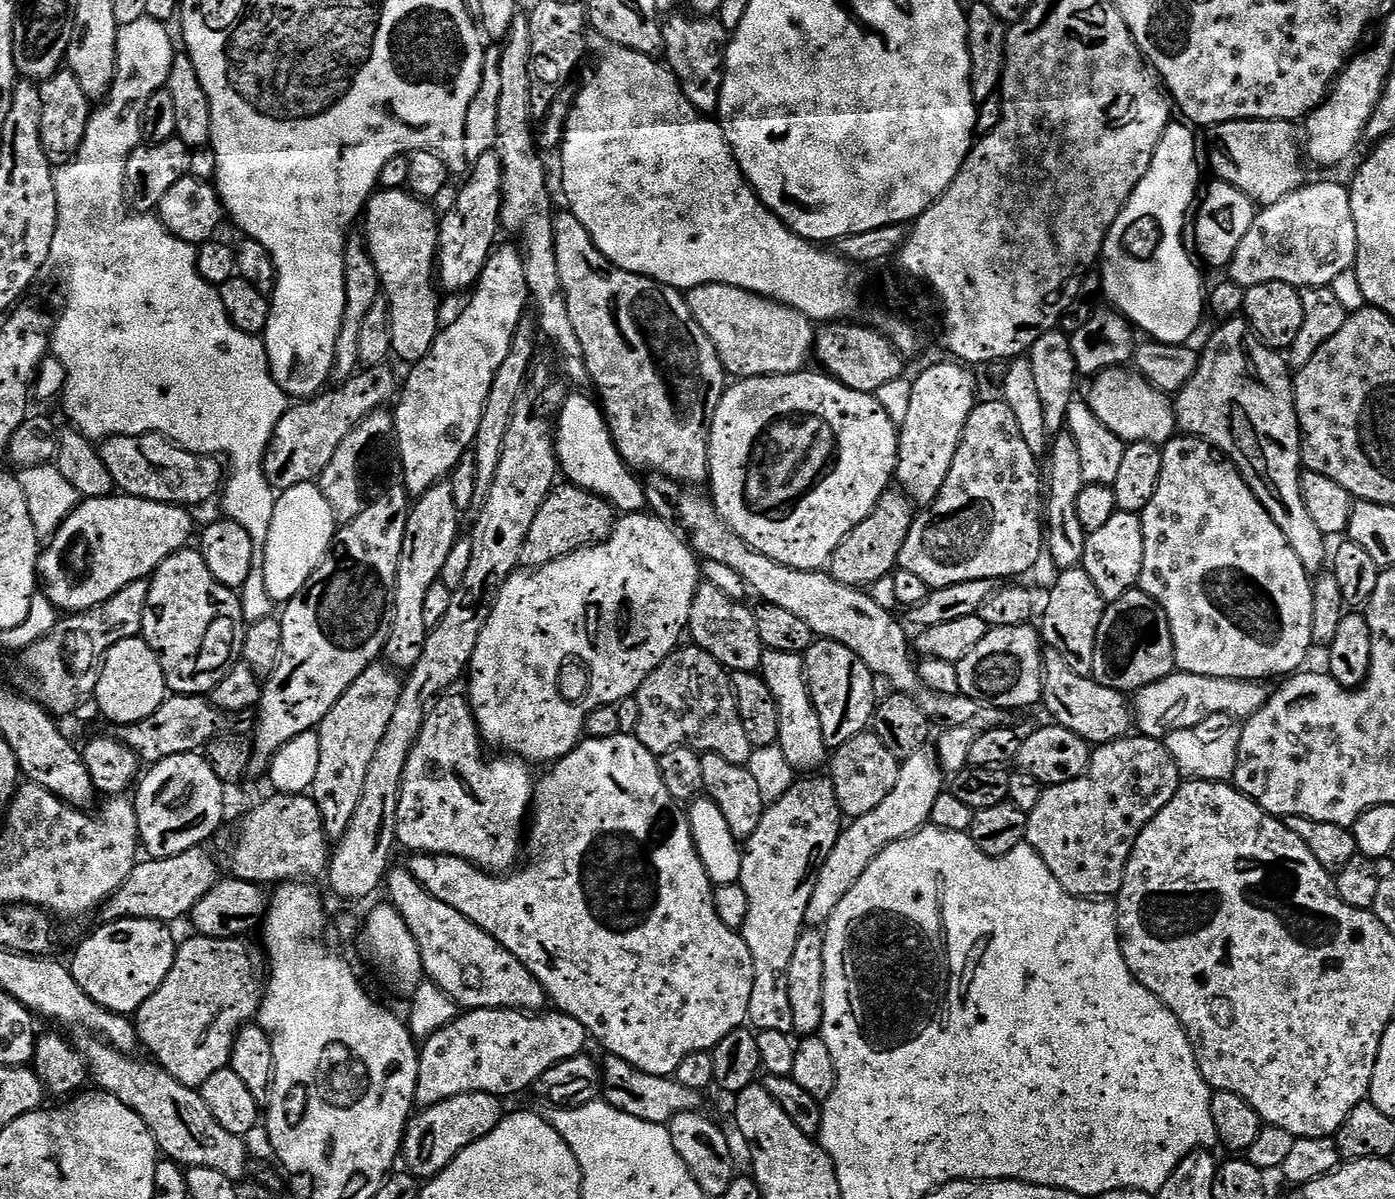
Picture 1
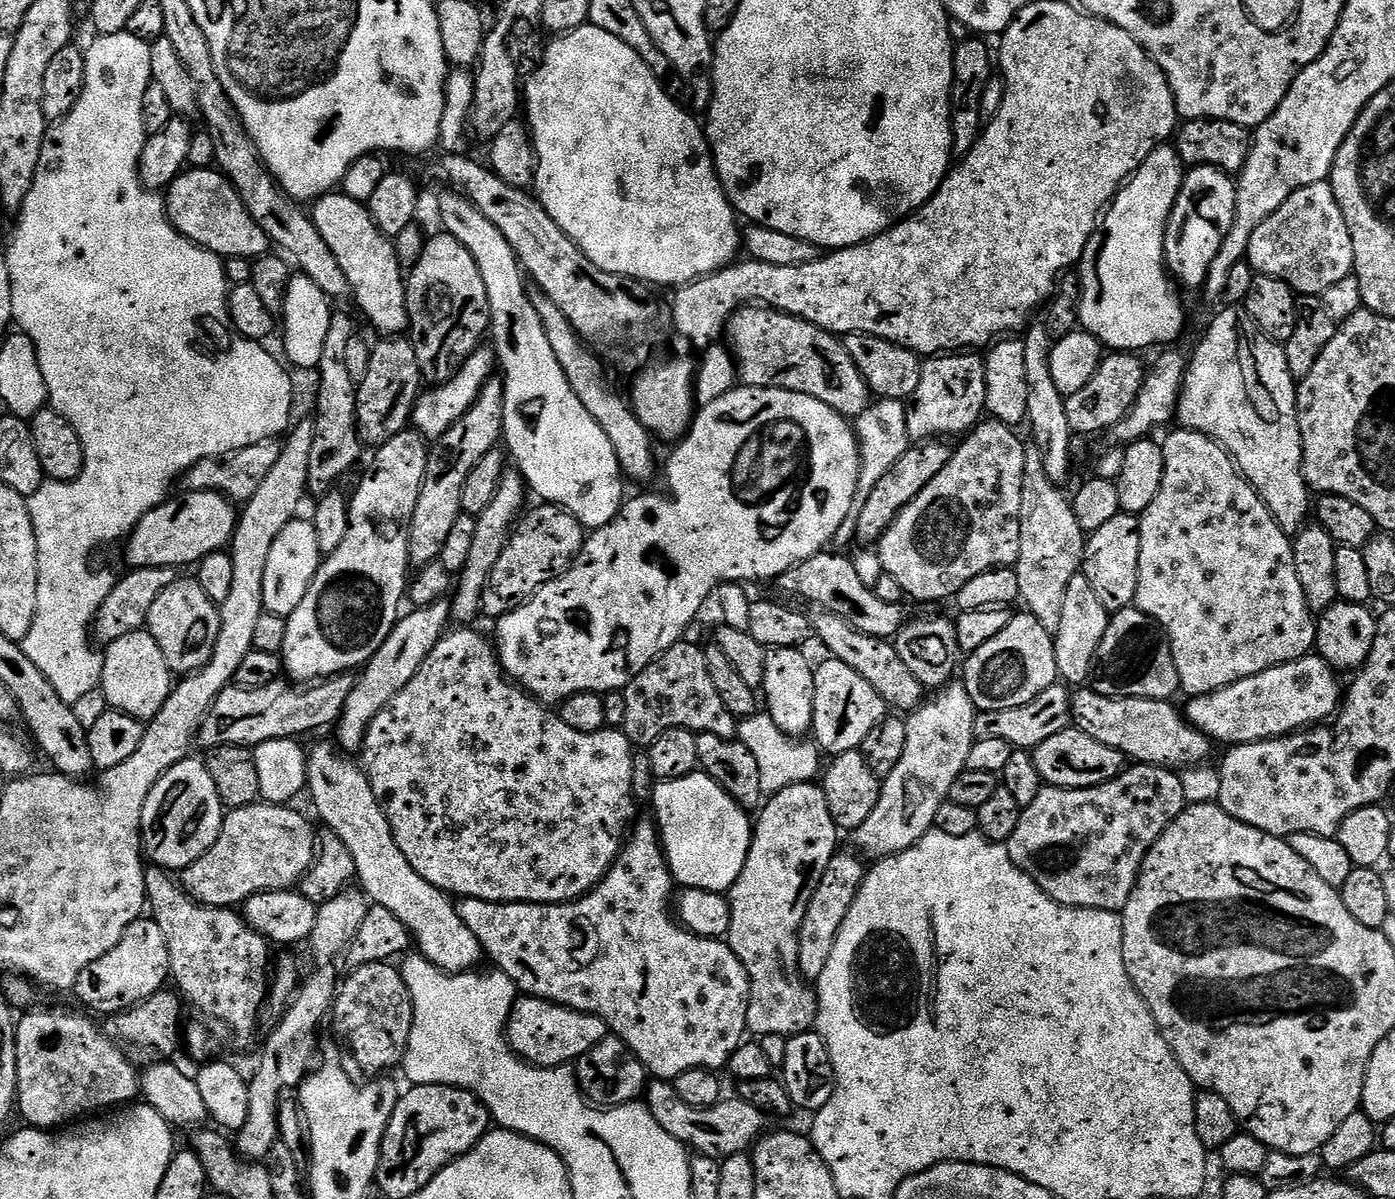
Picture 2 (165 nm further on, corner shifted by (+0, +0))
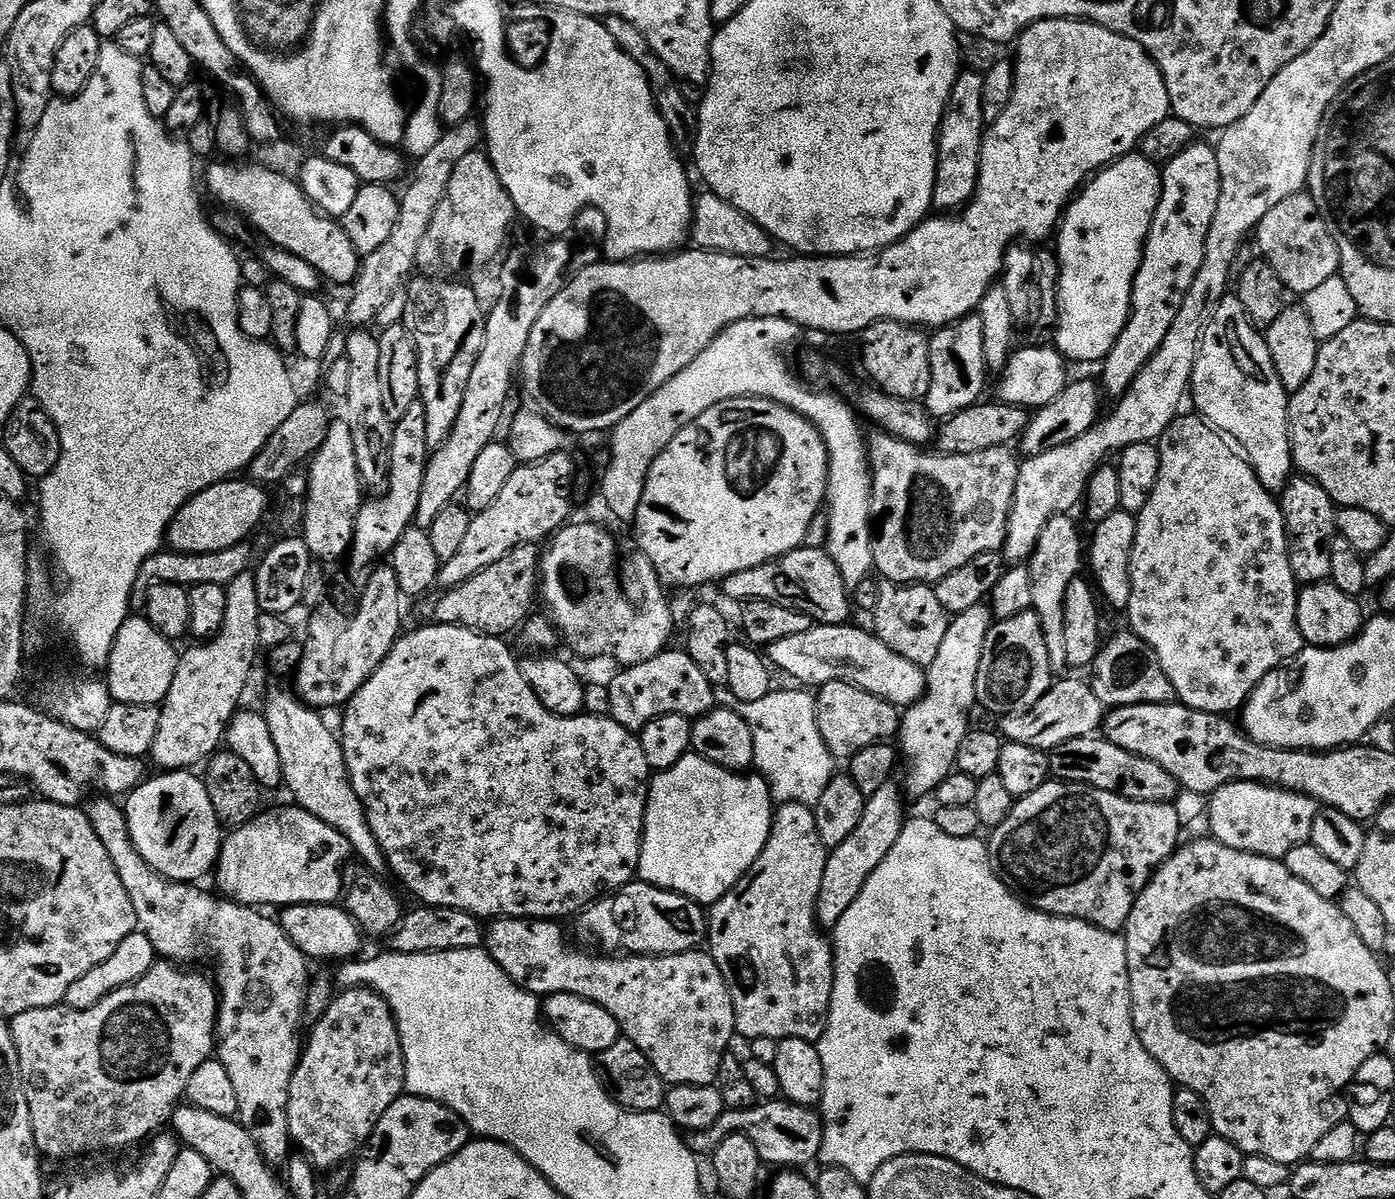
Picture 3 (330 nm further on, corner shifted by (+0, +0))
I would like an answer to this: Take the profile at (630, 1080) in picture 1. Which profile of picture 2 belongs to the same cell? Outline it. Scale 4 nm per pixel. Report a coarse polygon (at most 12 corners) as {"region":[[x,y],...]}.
{"region":[[667,1080],[648,1114],[672,1140],[721,1162],[747,1153],[766,1116],[742,1099],[686,1106]]}

